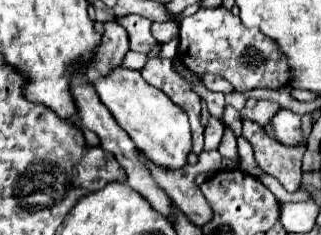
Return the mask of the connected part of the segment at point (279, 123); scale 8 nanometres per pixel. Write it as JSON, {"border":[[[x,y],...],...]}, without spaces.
{"border":[[[279,110],[273,116],[271,130],[279,142],[285,146],[299,146],[305,144],[305,136],[301,130],[301,116],[291,110]]]}

